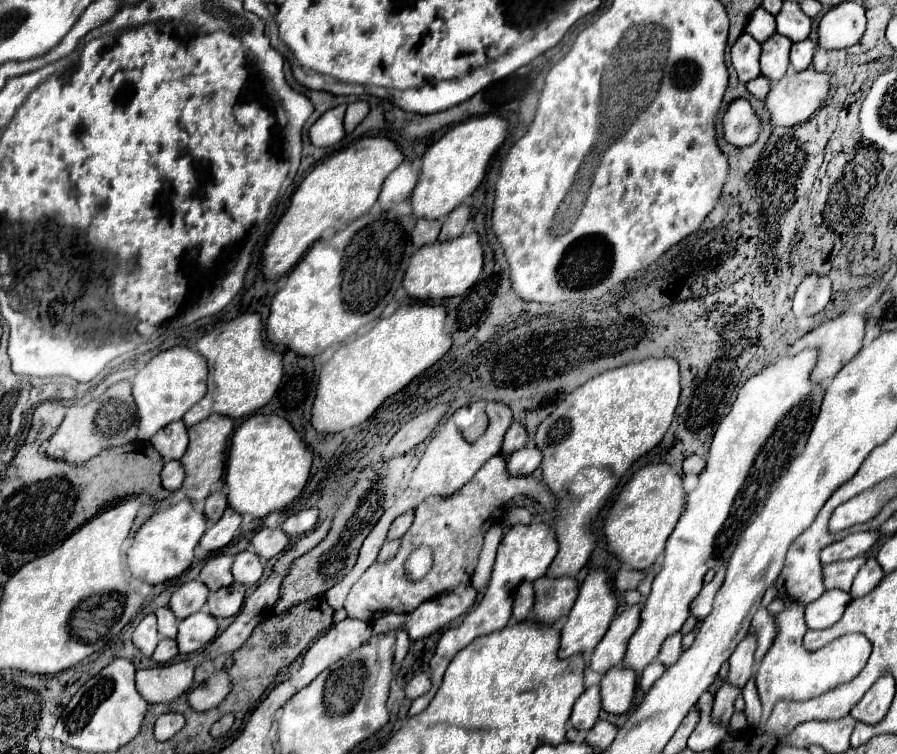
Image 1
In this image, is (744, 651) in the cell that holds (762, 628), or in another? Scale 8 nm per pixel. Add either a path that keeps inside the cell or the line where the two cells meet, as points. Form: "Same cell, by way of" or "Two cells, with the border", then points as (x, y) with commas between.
Two cells, with the border (750, 635), (755, 635), (756, 638), (756, 650), (754, 653), (754, 659), (757, 666)

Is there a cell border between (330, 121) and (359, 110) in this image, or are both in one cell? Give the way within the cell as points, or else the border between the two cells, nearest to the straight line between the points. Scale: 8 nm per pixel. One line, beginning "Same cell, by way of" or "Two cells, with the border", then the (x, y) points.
Two cells, with the border (346, 105), (346, 112), (343, 120), (346, 135)

